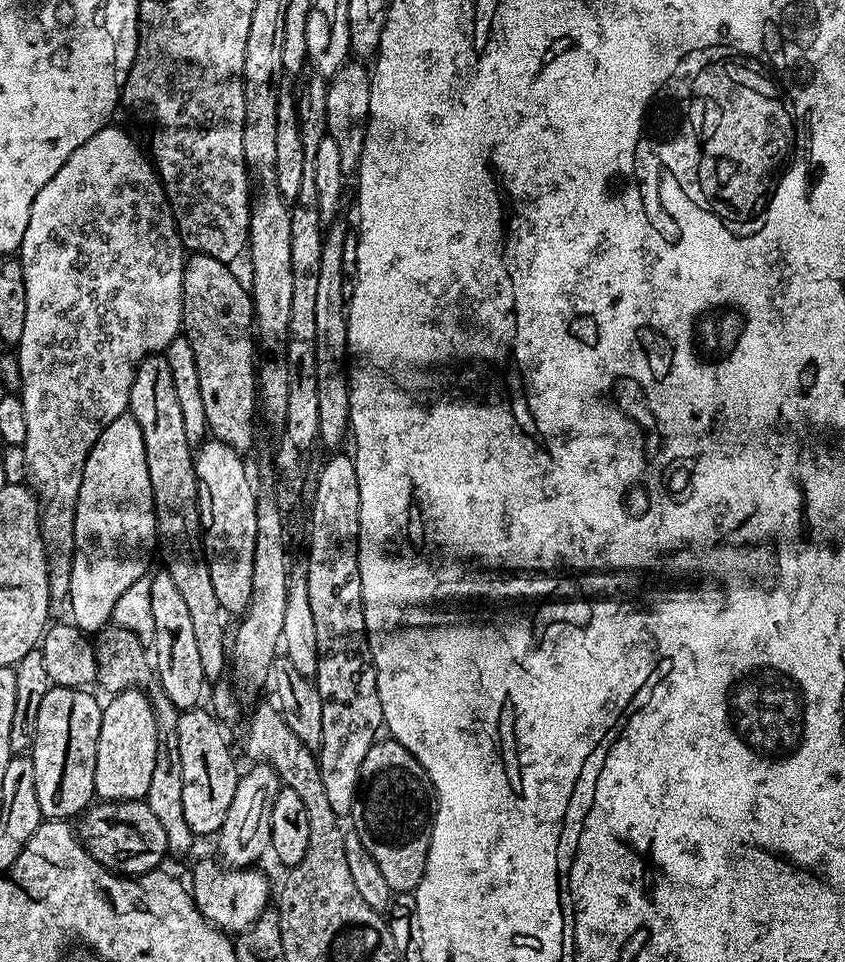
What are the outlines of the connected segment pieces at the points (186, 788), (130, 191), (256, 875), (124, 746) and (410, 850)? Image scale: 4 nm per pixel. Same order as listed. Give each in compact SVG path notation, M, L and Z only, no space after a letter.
M197 706L180 712L178 720L178 751L182 754L182 803L186 823L190 826L192 835L210 837L216 834L226 818L226 812L230 809L234 799L234 792L238 779L236 772L236 760L228 749L228 740L224 737L221 721L211 711L203 712L203 707Z
M109 126L94 134L64 165L38 190L38 198L30 206L30 226L26 226L26 234L20 243L18 259L22 266L22 274L26 274L26 330L22 330L22 338L18 345L20 362L19 397L26 414L26 440L23 444L29 479L41 496L41 517L66 518L72 520L76 512L79 486L82 484L83 467L86 466L88 452L98 442L110 422L128 409L130 386L136 377L138 367L148 355L160 354L167 349L168 343L181 335L184 322L184 295L182 294L182 278L184 277L184 261L186 249L180 240L180 231L176 229L172 207L164 193L164 185L147 155L140 153L140 148L120 128Z
M200 860L190 886L198 909L214 926L228 934L244 933L268 908L270 884L256 868L227 868L223 863Z
M139 687L127 688L111 697L109 704L102 708L102 722L98 734L97 765L94 766L95 795L101 801L141 800L145 799L153 777L155 755L158 754L158 730L156 729L156 712L152 701L143 696Z
M377 739L362 761L359 795L362 802L364 798L364 817L358 828L366 850L382 870L393 893L415 893L426 870L434 815L434 792L424 767L397 740Z

